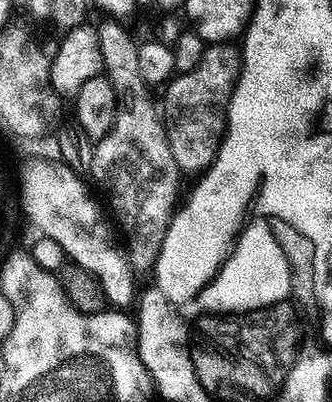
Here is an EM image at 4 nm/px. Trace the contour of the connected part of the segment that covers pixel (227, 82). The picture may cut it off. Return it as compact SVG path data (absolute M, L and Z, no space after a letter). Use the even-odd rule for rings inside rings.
M209 43L205 47L202 62L198 62L194 70L173 75L163 89L162 108L170 117L166 124L168 141L174 153L174 162L178 162L181 173L204 174L215 163L216 152L220 149L224 130L228 127L225 106L232 101L241 59L241 49L235 43Z

